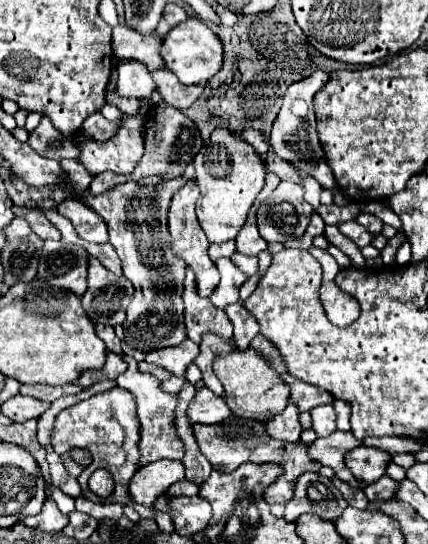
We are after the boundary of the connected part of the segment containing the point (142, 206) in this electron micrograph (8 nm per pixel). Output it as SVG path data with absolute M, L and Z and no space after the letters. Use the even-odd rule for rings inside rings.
M187 177L161 183L161 179L127 181L103 195L91 195L85 191L89 207L97 211L109 227L109 243L117 255L123 257L123 275L133 283L135 295L127 307L127 319L123 323L125 343L129 347L151 351L155 347L177 345L185 339L183 325L183 279L185 263L177 259L171 249L171 235L167 231L167 209L173 191L185 183Z

